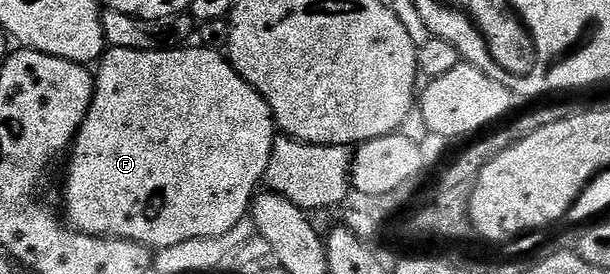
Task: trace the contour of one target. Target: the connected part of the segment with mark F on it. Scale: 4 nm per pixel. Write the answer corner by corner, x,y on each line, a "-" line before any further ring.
181,47
166,51
126,51
109,48
105,52
98,65
100,74
97,72
94,77
96,96
92,99
92,107
79,133
76,134
74,146
70,151
72,162
68,165
68,186
64,189
64,201
68,204
67,220
77,233
85,233
91,237
114,237
118,241
133,241
146,246
149,251
159,251
186,243
187,240
224,236
249,216
252,202
265,180
271,149
278,136
276,120
272,118
270,107
262,99
262,95
241,79
239,71
223,52
207,47
192,48

